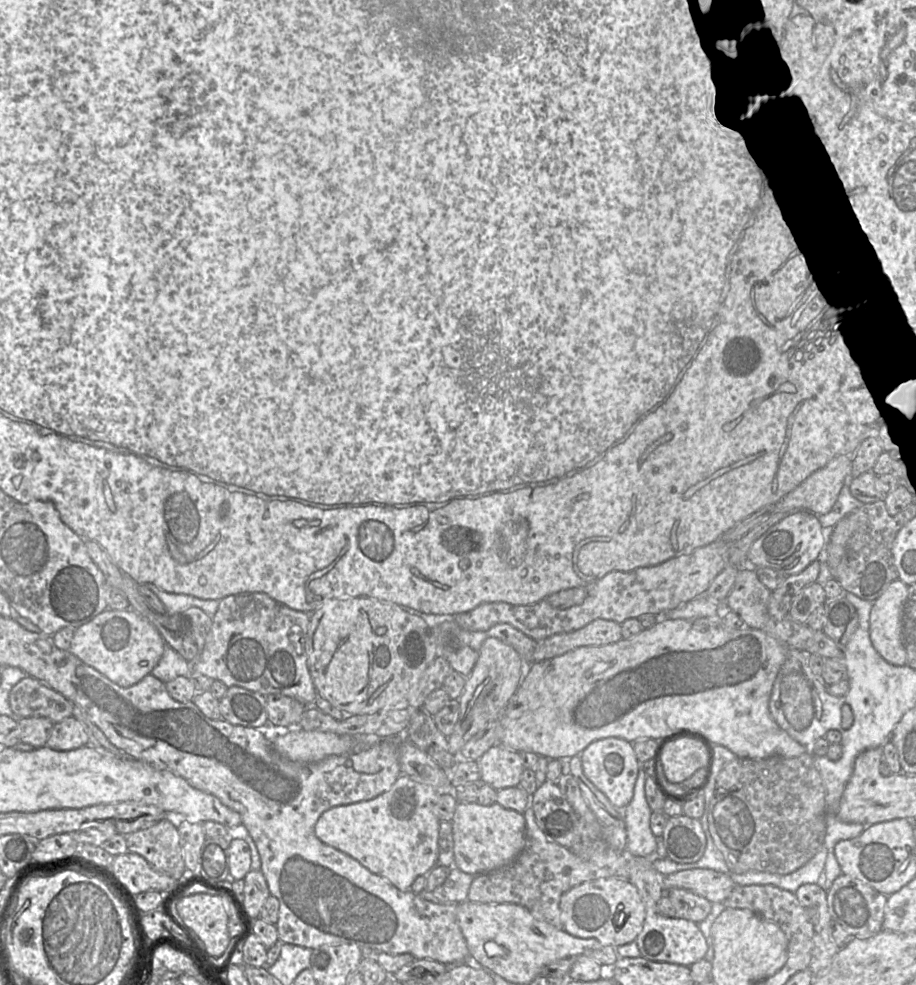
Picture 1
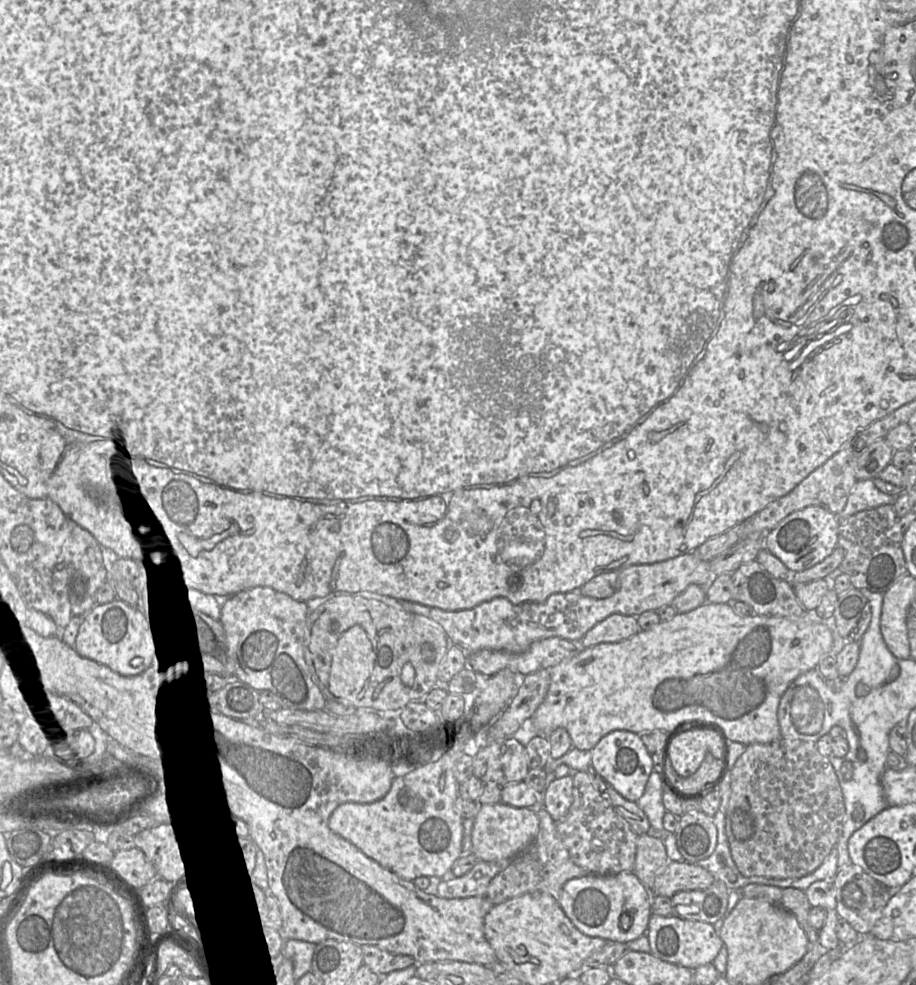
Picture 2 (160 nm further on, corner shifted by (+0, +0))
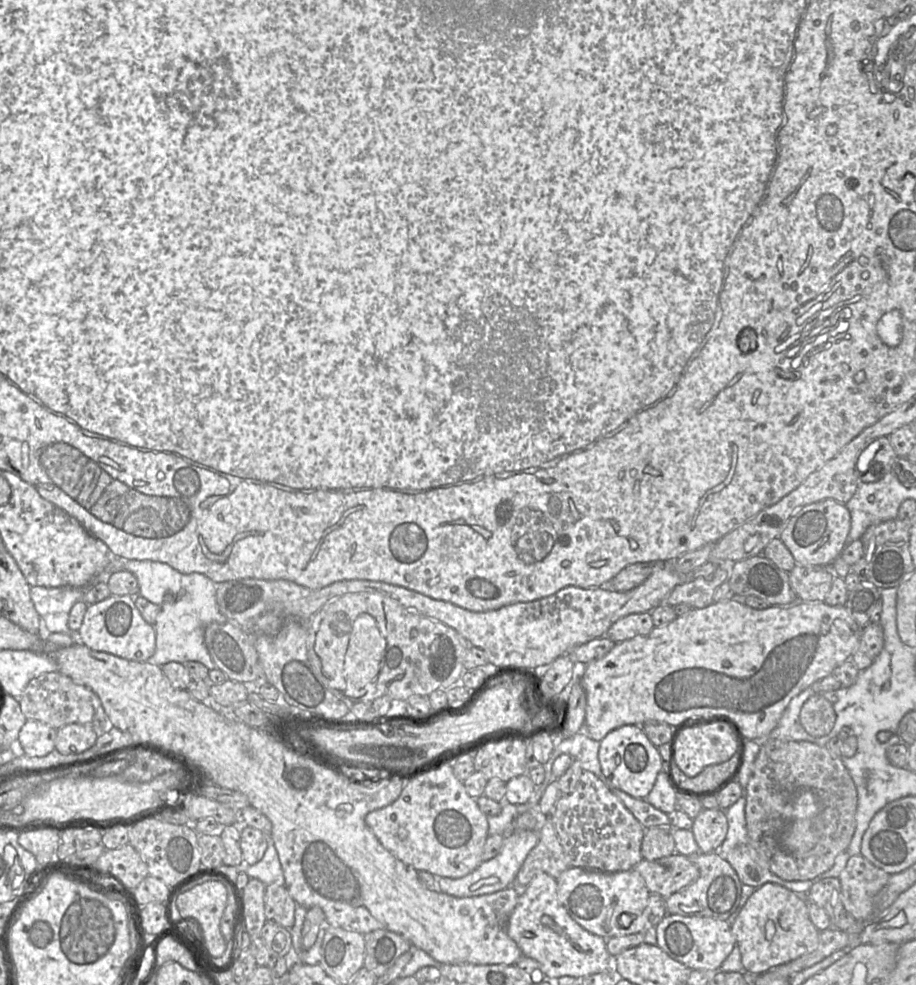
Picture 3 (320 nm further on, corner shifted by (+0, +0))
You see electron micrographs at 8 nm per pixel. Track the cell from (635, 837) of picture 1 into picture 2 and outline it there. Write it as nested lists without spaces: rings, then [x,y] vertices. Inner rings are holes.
[[[653,770],[646,783],[644,793],[636,802],[646,814],[651,829],[655,831],[664,831],[663,817],[666,809],[662,801],[663,787],[658,772]]]

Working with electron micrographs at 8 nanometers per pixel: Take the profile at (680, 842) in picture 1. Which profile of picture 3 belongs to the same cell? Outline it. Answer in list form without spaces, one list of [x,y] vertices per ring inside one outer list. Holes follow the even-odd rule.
[[[703,809],[693,819],[691,831],[700,853],[718,852],[728,831],[725,810]]]

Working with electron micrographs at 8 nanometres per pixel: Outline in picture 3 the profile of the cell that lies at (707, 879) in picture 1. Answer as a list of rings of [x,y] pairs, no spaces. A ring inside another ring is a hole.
[[[677,852],[654,861],[641,859],[632,870],[642,876],[650,894],[664,898],[686,888],[699,877],[693,860]]]

